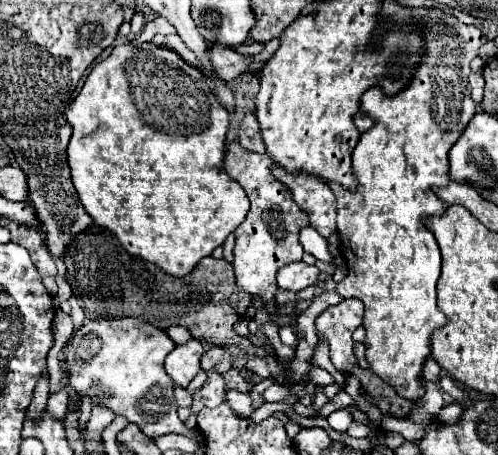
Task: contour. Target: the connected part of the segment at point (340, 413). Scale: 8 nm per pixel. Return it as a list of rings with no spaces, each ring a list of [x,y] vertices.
[[[338,409],[338,411],[334,411],[334,413],[328,417],[328,423],[330,423],[332,429],[344,433],[344,431],[350,427],[350,423],[352,423],[352,415],[350,415],[350,413],[344,413],[344,409]]]

